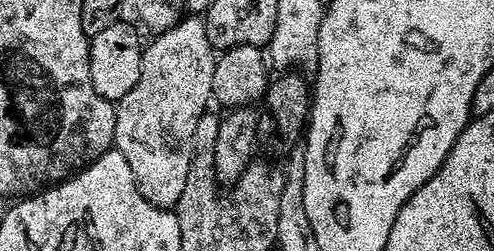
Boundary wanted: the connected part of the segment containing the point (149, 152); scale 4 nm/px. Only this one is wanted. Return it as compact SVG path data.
M182 18L174 27L160 32L153 44L146 46L141 52L141 76L131 89L131 93L116 100L117 120L115 121L116 150L127 157L127 165L135 173L139 189L145 197L157 207L176 208L179 197L183 197L183 189L187 189L187 181L193 171L193 142L197 139L197 126L205 115L205 106L214 98L213 78L217 65L218 52L205 28L204 18Z

